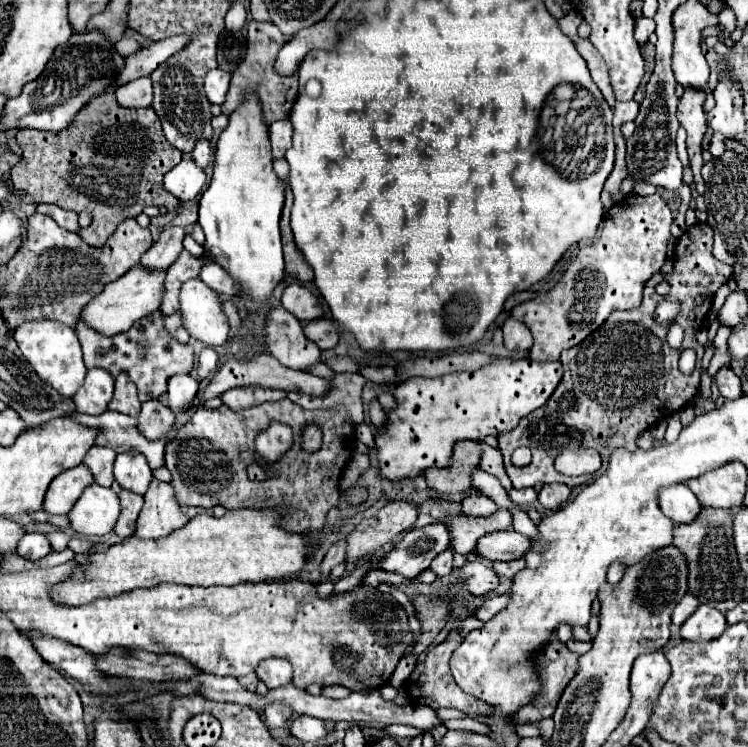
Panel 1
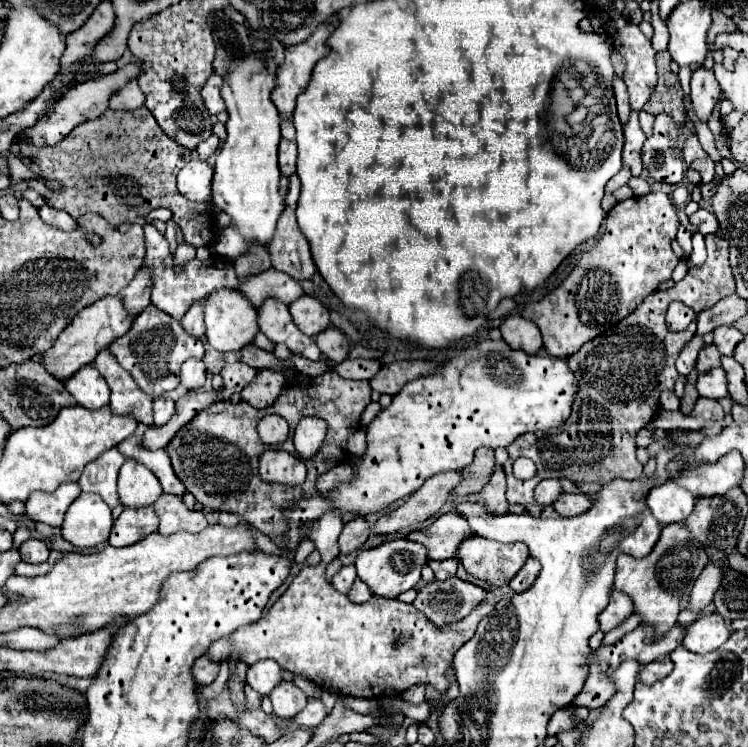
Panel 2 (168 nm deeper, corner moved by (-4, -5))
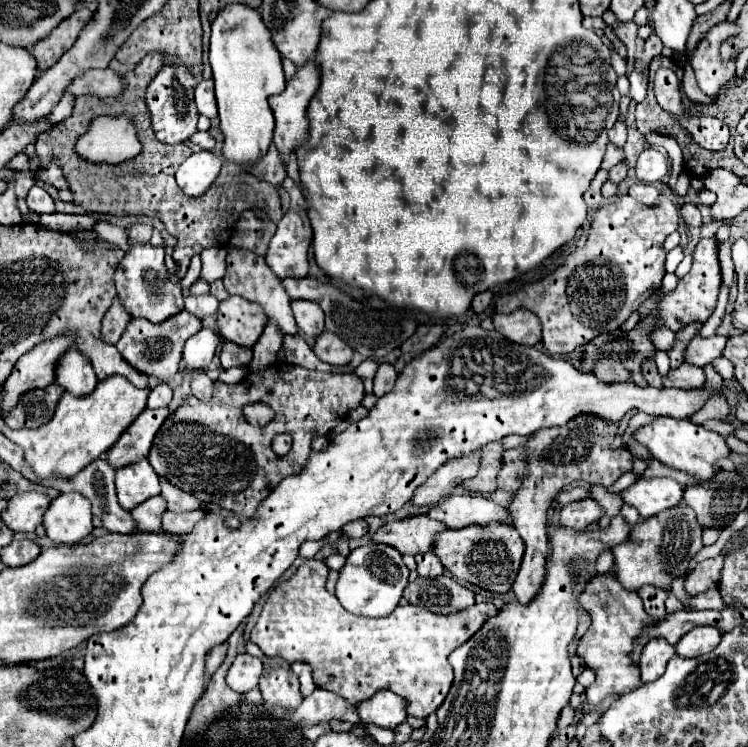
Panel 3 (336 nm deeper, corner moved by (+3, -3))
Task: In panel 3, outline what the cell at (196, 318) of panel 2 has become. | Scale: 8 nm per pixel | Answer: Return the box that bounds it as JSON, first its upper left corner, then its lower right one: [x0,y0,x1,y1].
[186,294,218,318]

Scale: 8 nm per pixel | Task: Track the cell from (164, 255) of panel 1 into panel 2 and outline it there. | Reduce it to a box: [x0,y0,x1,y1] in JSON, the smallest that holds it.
[119,266,151,316]

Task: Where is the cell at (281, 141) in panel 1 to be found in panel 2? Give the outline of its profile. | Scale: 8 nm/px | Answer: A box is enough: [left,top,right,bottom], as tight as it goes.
[279,138,297,176]

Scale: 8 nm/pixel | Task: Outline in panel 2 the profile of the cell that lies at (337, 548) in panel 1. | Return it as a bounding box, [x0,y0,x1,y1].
[339,518,371,556]

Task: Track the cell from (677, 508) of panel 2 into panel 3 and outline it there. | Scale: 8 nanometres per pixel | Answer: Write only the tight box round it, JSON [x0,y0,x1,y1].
[620,478,684,518]

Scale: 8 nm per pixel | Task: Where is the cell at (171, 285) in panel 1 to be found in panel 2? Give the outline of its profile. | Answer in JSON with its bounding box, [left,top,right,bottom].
[145,224,237,320]

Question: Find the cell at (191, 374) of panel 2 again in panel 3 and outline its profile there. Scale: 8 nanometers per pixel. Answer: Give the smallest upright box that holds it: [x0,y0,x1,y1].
[182,328,220,372]

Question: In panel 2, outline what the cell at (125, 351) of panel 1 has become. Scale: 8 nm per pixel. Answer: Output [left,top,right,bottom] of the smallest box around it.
[109,306,203,398]

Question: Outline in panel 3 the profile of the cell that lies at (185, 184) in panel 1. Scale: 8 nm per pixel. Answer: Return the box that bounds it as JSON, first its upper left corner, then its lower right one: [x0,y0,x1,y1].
[176,150,222,196]

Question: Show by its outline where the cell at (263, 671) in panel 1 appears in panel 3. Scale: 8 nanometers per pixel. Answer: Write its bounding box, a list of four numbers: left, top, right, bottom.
[226,654,262,694]

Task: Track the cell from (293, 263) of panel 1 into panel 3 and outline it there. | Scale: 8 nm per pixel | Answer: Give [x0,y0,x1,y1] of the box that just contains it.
[266,178,312,278]

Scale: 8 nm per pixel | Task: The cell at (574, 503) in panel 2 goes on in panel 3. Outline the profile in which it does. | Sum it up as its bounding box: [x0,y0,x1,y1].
[560,498,604,532]

